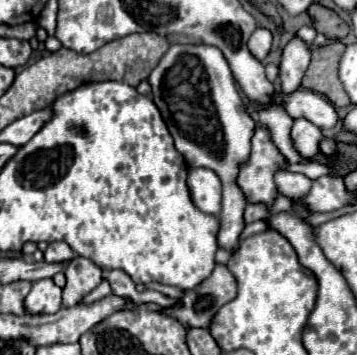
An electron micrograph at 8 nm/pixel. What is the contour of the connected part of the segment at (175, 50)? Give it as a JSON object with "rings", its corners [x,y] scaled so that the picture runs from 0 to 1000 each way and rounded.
{"rings":[[[482,127],[420,206],[415,234],[426,239],[426,279],[487,386],[493,420],[515,437],[527,476],[577,470],[611,487],[627,527],[611,690],[655,707],[667,696],[667,662],[683,645],[678,594],[689,577],[655,504],[667,465],[700,437],[700,392],[717,346],[689,318],[639,172],[622,144],[594,127]]]}

